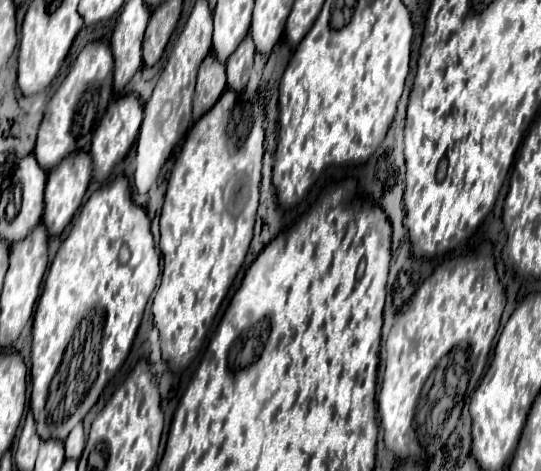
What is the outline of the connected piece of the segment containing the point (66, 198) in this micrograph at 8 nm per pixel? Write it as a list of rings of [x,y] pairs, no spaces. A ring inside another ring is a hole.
[[[86,152],[80,154],[72,154],[72,158],[64,158],[64,162],[60,162],[60,166],[56,166],[56,170],[50,170],[48,174],[48,182],[46,182],[46,198],[44,198],[44,216],[42,222],[48,230],[48,236],[60,236],[64,232],[64,228],[72,222],[76,210],[82,204],[82,198],[88,190],[92,178],[92,158]]]

